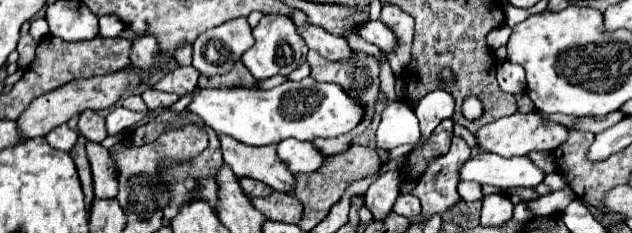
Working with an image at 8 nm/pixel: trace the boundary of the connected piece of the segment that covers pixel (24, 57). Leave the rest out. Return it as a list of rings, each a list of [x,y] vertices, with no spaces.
[[[25,23],[21,27],[21,39],[19,39],[19,45],[17,45],[17,51],[19,51],[19,69],[25,69],[33,57],[35,57],[35,47],[37,47],[37,41],[31,39],[29,35],[29,23]]]

